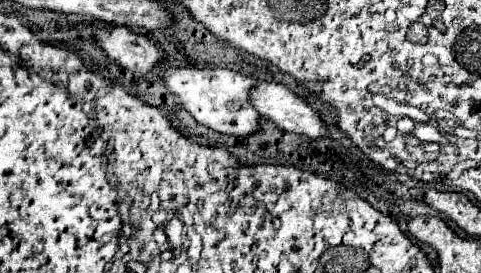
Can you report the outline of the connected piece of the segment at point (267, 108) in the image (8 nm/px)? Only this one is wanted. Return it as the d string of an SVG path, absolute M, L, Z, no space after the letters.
M255 80L255 86L249 90L249 100L259 116L271 120L285 132L305 134L309 138L325 136L319 114L283 84Z

